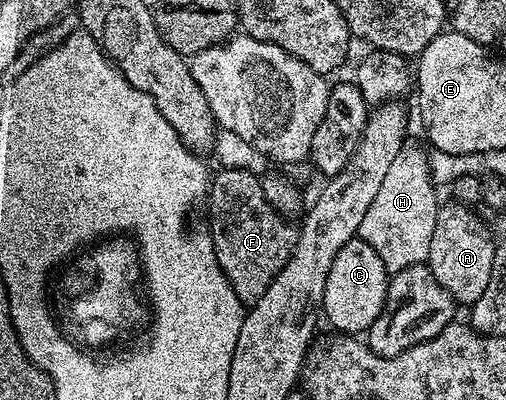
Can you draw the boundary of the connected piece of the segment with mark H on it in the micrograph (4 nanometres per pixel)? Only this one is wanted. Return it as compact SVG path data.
M412 142L405 143L404 148L398 150L386 178L382 178L382 187L374 197L374 202L370 202L370 210L366 210L366 218L362 218L358 233L382 258L389 273L400 272L406 266L427 261L438 211L436 192L438 188L432 182L428 152Z

